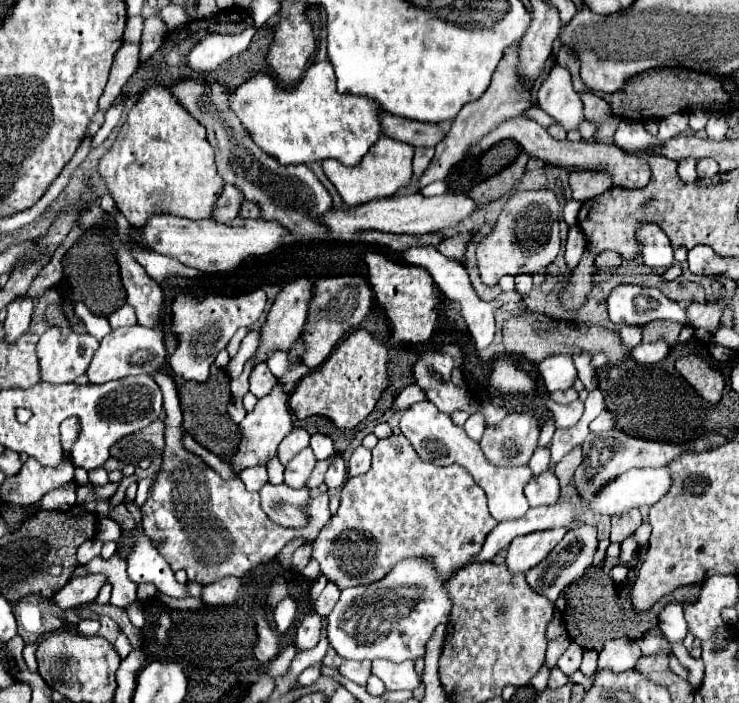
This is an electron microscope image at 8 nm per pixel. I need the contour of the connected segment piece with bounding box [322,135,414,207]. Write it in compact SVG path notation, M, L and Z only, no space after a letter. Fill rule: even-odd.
M382 135L370 147L368 155L364 155L364 159L358 165L346 167L346 165L342 165L338 161L326 159L326 161L322 161L322 167L324 167L324 173L330 179L330 183L336 187L336 191L344 199L344 203L348 207L358 207L358 205L374 201L374 199L390 197L400 187L408 185L410 179L412 179L412 157L414 157L414 147Z

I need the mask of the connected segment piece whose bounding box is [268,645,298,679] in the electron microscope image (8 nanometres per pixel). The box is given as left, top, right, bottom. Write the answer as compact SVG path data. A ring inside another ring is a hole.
M290 645L290 647L286 647L278 657L274 657L272 661L270 661L270 667L268 667L268 675L272 675L274 679L276 677L280 677L280 675L284 675L286 673L286 669L288 669L288 665L290 665L290 661L294 659L294 655L296 655L296 647L294 645Z

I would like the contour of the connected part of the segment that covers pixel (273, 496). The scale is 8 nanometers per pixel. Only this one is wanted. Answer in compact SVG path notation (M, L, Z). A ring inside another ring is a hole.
M266 483L260 489L262 509L264 513L282 527L304 527L308 523L308 515L302 507L310 501L310 489L292 489L286 483L272 485Z

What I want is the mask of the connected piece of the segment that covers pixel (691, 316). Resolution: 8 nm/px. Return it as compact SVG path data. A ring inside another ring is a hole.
M690 303L686 309L686 319L688 319L688 327L692 329L706 329L706 331L716 331L720 327L720 315L722 315L722 303Z

